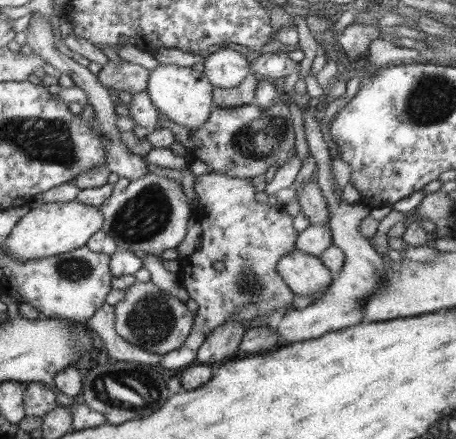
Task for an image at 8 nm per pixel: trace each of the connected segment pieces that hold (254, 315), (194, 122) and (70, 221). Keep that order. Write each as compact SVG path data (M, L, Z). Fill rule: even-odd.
M207 172L196 177L194 190L197 194L199 205L196 209L197 217L202 226L202 236L199 248L185 261L191 265L191 280L186 280L184 285L192 300L198 303L197 313L193 317L193 330L184 346L176 351L161 356L159 364L164 368L180 369L182 366L191 366L197 358L197 352L206 340L206 337L216 327L220 327L230 320L241 322L244 331L259 326L259 320L266 314L286 314L294 310L293 289L285 283L277 268L282 256L286 256L296 247L300 235L292 228L292 218L286 212L270 208L267 204L258 204L254 200L252 178L226 176L225 173Z
M159 63L156 69L150 71L146 93L159 112L193 132L208 122L216 103L212 102L212 83L209 77L204 72L194 71L192 67Z
M76 200L68 203L54 202L30 209L10 236L1 244L2 252L19 260L48 258L86 246L104 226L105 217L96 206L86 206Z

